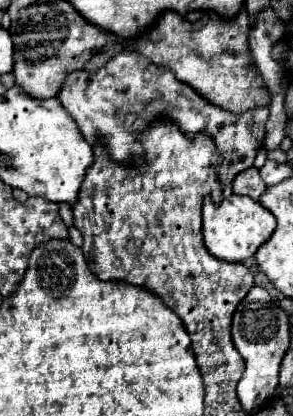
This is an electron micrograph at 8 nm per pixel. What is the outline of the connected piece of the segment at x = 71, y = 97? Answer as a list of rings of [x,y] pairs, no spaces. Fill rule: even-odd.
[[[121,52],[113,56],[101,70],[85,72],[75,70],[65,76],[65,82],[57,94],[65,110],[73,116],[79,132],[89,144],[95,144],[103,136],[111,158],[117,162],[131,162],[131,158],[141,158],[139,152],[139,130],[147,126],[157,116],[167,116],[183,126],[187,136],[197,132],[207,132],[215,138],[217,148],[223,154],[223,174],[219,168],[219,180],[223,188],[231,184],[235,174],[253,166],[255,154],[265,138],[265,124],[269,120],[269,108],[257,106],[243,114],[233,114],[207,102],[189,84],[183,84],[167,68],[155,66],[149,58],[135,52]]]

